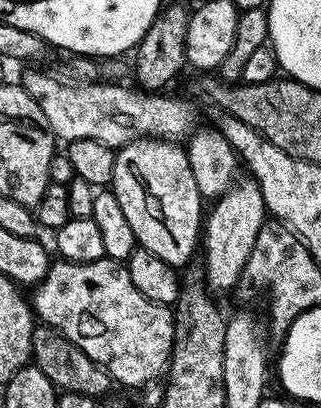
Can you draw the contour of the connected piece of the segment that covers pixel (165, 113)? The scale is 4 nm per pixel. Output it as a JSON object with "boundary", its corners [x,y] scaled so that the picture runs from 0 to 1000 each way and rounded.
{"boundary":[[[81,176],[62,189],[69,216],[137,270],[150,309],[184,346],[287,338],[358,368],[417,343],[489,338],[567,348],[607,321],[604,265],[520,230],[445,225],[380,201],[234,203],[178,196],[143,176]]]}

